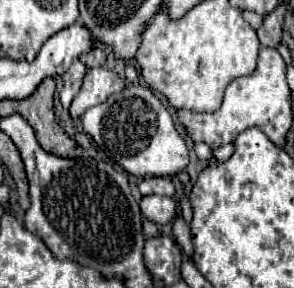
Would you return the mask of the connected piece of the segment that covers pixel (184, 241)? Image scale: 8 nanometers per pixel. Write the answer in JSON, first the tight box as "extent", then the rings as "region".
{"extent":[172,216,192,256],"region":[[[176,216],[174,222],[172,222],[172,234],[174,234],[174,240],[178,242],[178,246],[182,248],[182,252],[186,256],[192,256],[192,238],[190,238],[190,224],[182,218],[182,216]]]}

